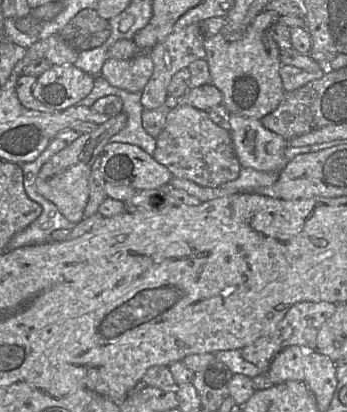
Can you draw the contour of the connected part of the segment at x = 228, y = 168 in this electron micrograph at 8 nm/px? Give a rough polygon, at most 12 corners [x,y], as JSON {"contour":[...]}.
{"contour":[[172,102],[152,157],[204,187],[242,168],[230,132]]}

